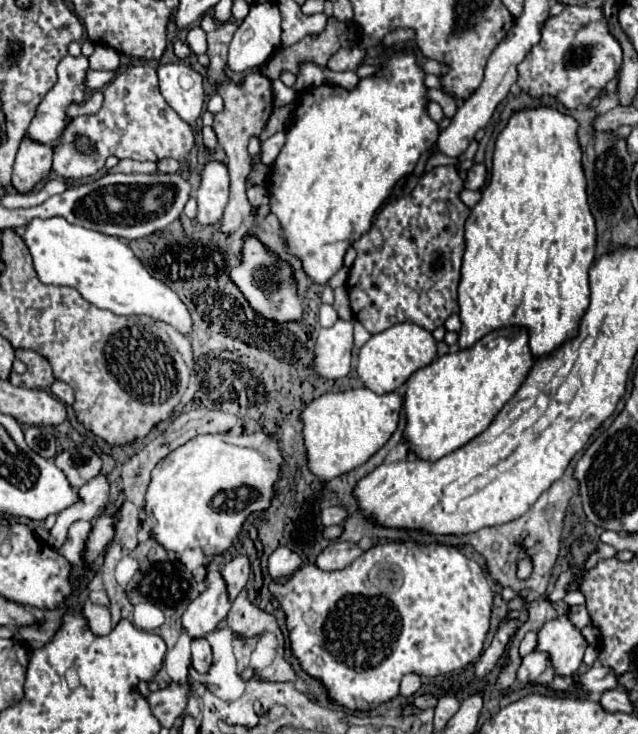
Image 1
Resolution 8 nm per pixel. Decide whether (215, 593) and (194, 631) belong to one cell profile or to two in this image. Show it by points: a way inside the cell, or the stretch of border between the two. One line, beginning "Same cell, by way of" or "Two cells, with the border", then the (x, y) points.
Same cell, by way of (203, 615), (194, 626)

